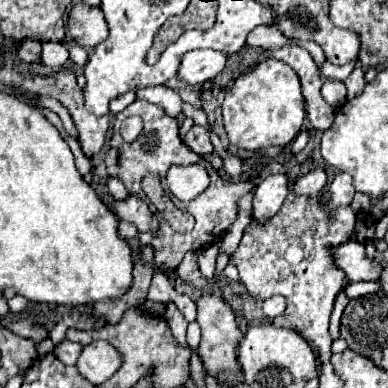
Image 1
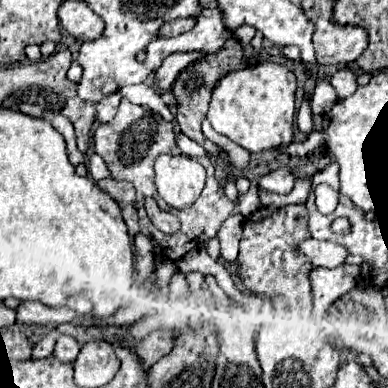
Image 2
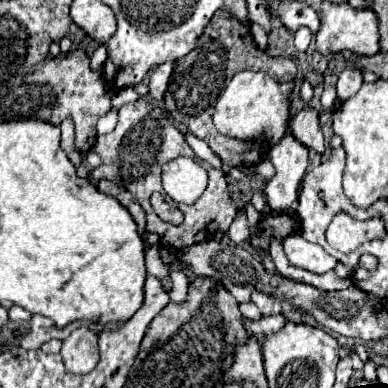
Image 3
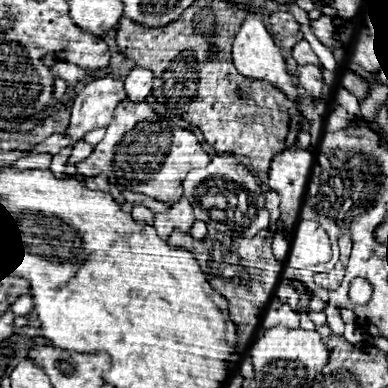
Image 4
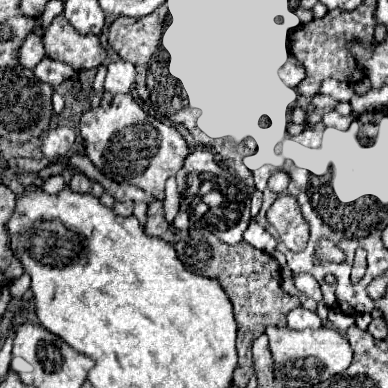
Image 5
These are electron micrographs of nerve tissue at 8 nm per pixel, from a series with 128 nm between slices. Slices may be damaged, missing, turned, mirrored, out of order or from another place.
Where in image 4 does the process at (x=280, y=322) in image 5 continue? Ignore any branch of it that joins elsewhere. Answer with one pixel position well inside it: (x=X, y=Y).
(x=251, y=278)

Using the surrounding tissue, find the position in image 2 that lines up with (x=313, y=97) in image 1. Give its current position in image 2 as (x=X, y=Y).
(x=306, y=95)

